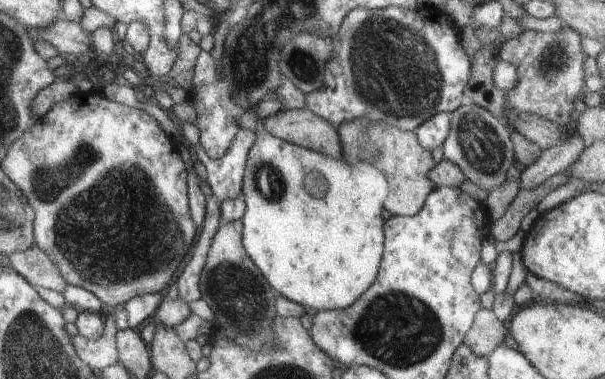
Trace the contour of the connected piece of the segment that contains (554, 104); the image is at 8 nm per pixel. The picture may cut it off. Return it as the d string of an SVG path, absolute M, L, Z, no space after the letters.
M570 27L556 32L528 30L520 36L508 39L500 47L500 61L516 68L516 85L507 93L510 110L516 114L536 114L549 119L563 129L578 100L588 92L585 83L585 63L588 61L581 44L581 35Z

